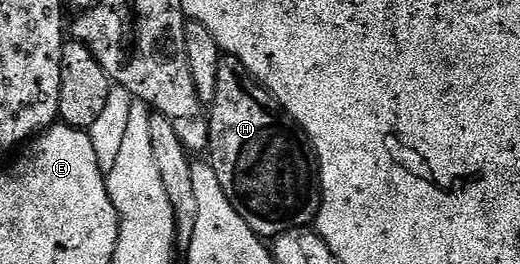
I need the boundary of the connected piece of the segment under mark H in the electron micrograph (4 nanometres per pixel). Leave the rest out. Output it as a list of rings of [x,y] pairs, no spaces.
[[[232,57],[219,65],[217,88],[208,117],[208,150],[213,151],[211,162],[215,173],[219,173],[223,193],[227,193],[239,217],[243,217],[254,233],[262,237],[276,237],[284,231],[309,227],[321,208],[321,176],[313,144],[309,142],[308,135],[282,111],[277,98]]]

